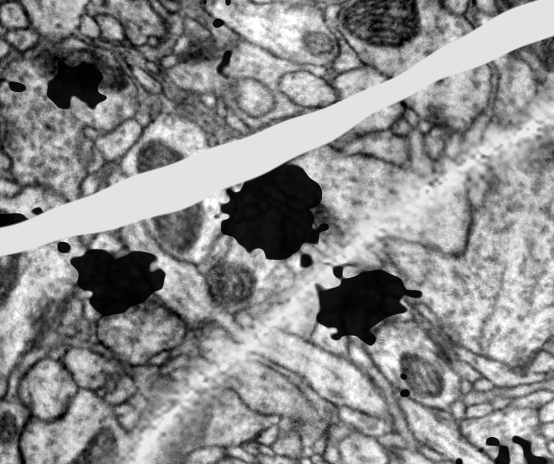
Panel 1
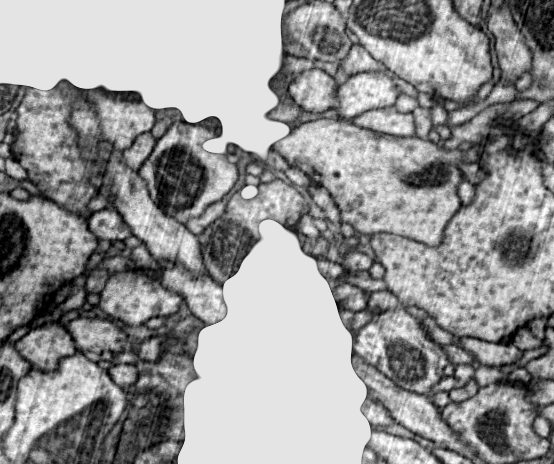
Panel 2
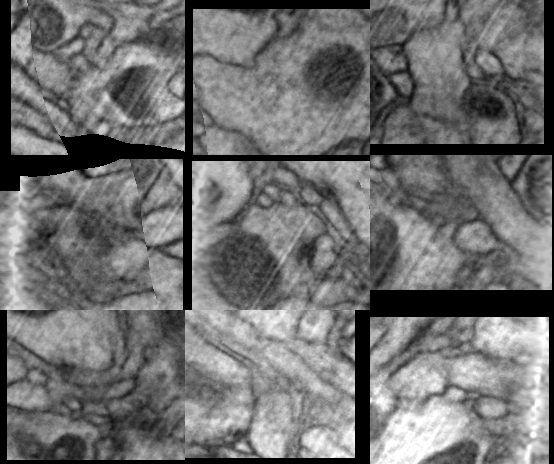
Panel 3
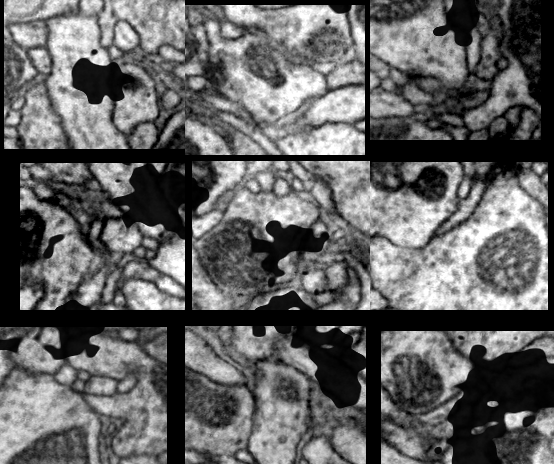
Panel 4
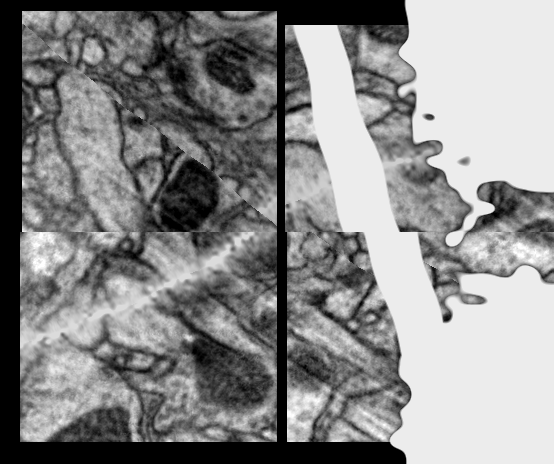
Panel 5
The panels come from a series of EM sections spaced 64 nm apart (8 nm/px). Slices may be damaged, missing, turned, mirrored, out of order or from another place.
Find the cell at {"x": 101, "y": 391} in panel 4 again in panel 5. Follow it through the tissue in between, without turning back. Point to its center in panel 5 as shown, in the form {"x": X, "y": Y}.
{"x": 136, "y": 361}

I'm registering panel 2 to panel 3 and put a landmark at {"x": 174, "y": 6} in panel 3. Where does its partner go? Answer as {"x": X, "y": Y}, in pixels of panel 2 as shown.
{"x": 539, "y": 346}

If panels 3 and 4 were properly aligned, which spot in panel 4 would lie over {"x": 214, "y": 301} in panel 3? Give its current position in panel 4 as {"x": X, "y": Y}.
{"x": 208, "y": 288}

